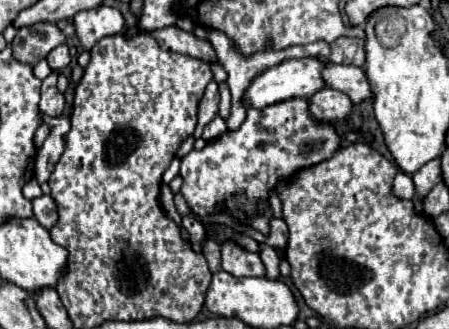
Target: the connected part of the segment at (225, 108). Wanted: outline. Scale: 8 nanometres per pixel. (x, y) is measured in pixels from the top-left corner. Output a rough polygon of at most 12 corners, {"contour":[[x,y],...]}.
{"contour":[[221,87],[219,115],[227,121],[231,113],[231,93]]}

